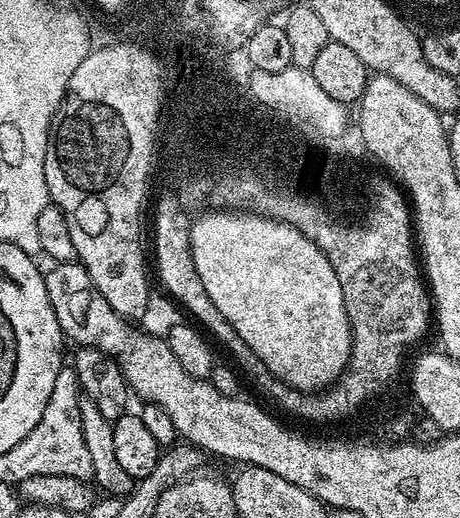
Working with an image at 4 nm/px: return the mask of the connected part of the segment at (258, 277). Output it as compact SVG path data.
M208 211L198 219L194 225L188 226L189 231L189 254L193 256L195 271L199 271L199 279L203 279L203 287L215 303L219 315L235 327L239 339L243 339L248 352L259 355L263 363L268 367L275 376L283 383L287 383L291 389L301 389L305 393L316 393L324 391L339 380L342 373L349 365L349 356L352 347L352 329L349 326L347 311L344 309L343 290L340 287L339 278L335 275L335 270L331 263L319 247L312 241L305 238L299 230L293 229L286 222L278 221L274 217L258 215L250 211Z

